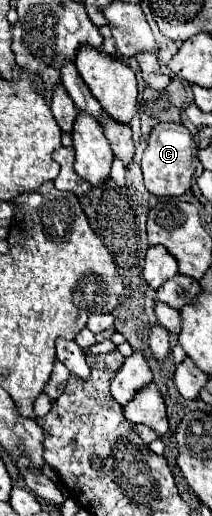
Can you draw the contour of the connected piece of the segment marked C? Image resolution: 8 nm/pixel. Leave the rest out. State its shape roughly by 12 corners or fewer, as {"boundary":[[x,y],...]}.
{"boundary":[[157,124],[141,160],[145,188],[183,196],[195,172],[183,124]]}

